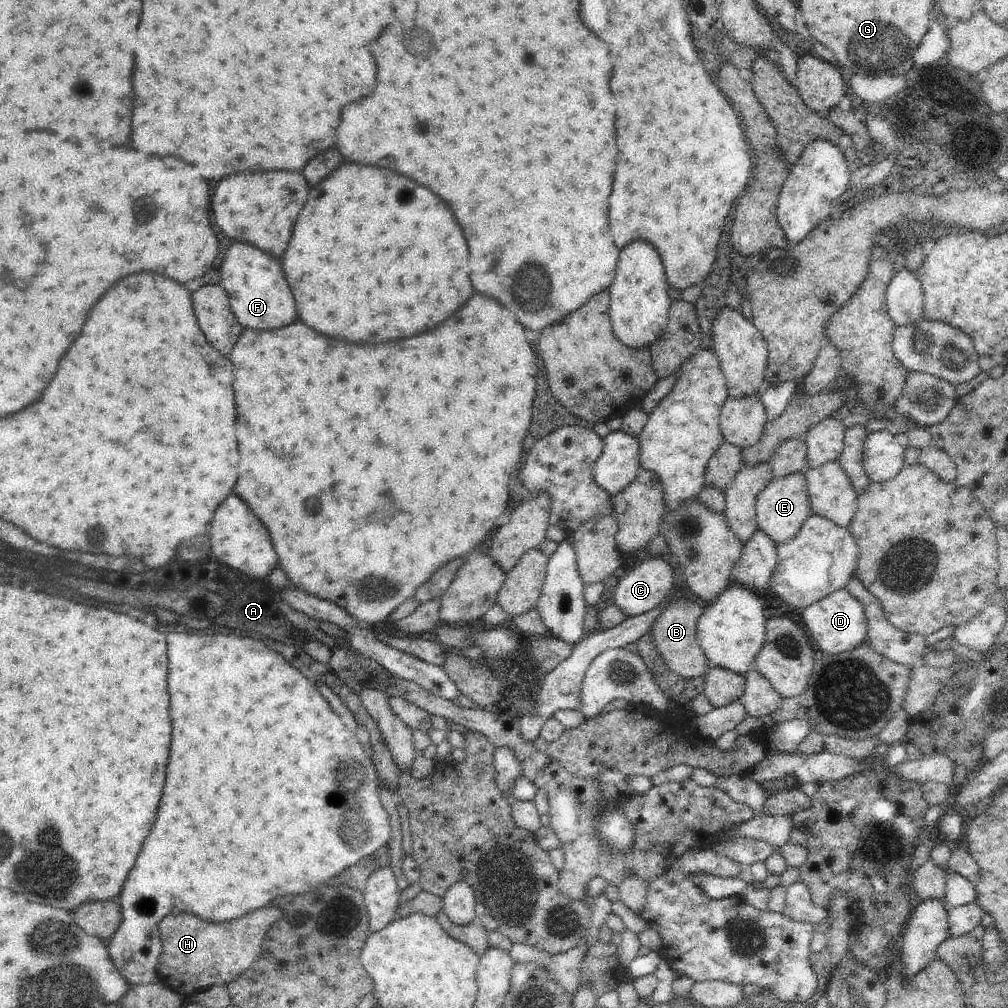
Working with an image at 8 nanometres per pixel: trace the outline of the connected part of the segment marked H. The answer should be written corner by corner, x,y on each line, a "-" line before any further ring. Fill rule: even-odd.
278,908
256,910
240,920
225,923
206,922
188,913
166,915
159,924
163,942
158,967
161,981
185,1000
207,988
227,985
262,956
266,933
282,917
282,910

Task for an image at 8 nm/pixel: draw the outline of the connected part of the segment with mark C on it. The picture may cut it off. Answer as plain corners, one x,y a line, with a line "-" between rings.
654,557
622,574
612,602
627,617
635,617
656,608
673,584
672,567
666,558

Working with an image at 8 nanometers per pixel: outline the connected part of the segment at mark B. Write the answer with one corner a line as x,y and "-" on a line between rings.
687,599
674,600
662,611
649,633
654,635
654,645
657,646
657,651
666,661
666,664
676,674
683,677
691,679
704,678
712,667
697,639
697,624
707,608
708,604
706,603
699,604
696,601

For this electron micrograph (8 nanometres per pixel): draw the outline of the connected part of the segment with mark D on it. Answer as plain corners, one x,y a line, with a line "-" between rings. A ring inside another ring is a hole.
844,588
833,592
820,602
810,605
802,610
802,620
806,626
806,634
810,636
815,648
826,654
838,654
853,651
864,642
867,642
867,630
869,629
862,602
852,596
852,593

